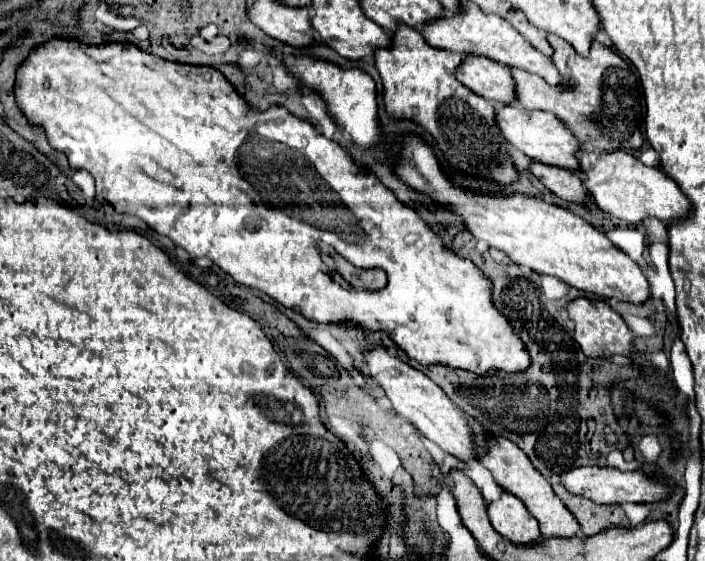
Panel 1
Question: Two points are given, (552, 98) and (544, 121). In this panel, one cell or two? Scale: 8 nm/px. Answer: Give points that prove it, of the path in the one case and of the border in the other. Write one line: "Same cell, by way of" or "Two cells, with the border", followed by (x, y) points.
Two cells, with the border (520, 107), (527, 111), (543, 110), (551, 112), (556, 118), (560, 119), (560, 122), (566, 128), (570, 129), (570, 132)

